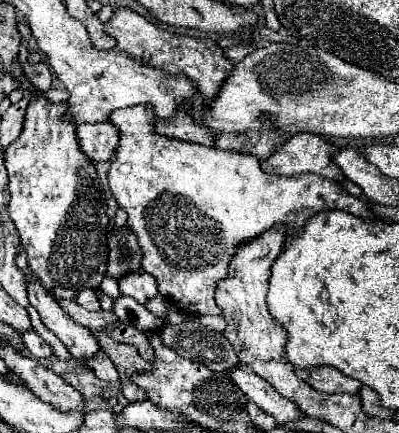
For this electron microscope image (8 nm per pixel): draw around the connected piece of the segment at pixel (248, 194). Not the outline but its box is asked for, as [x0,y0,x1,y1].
[108,106,378,316]

